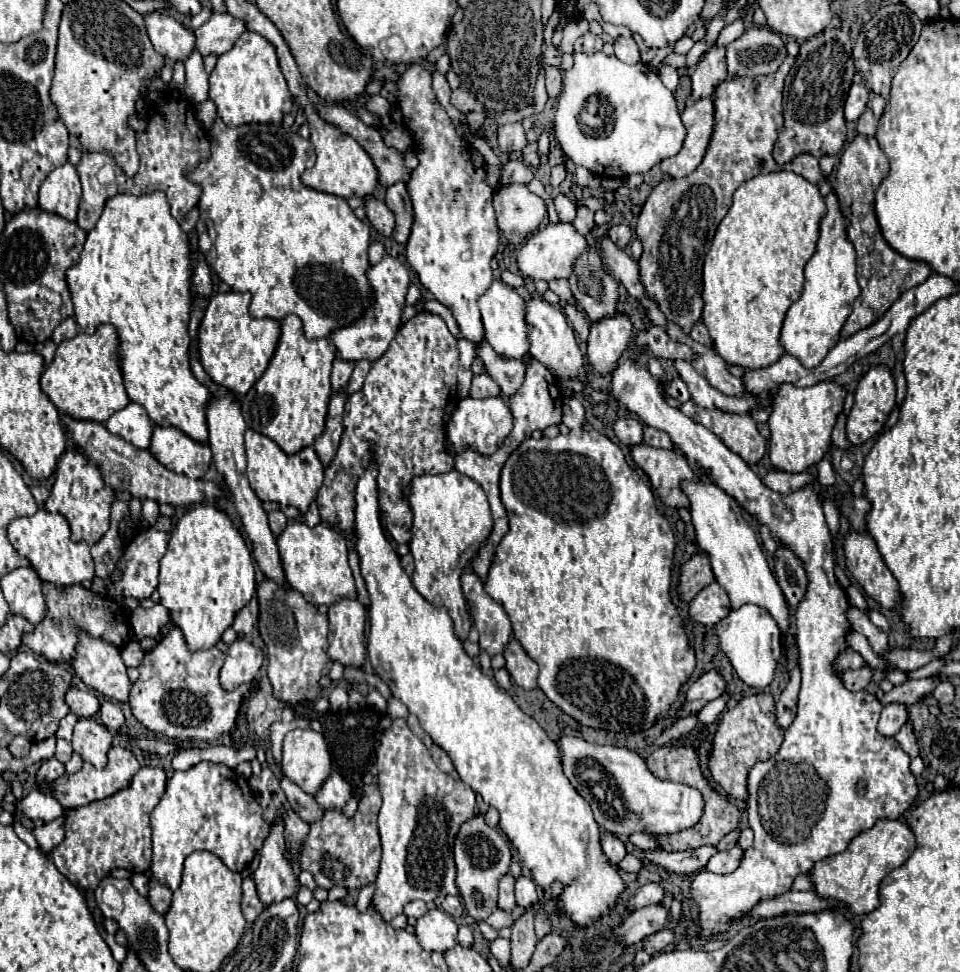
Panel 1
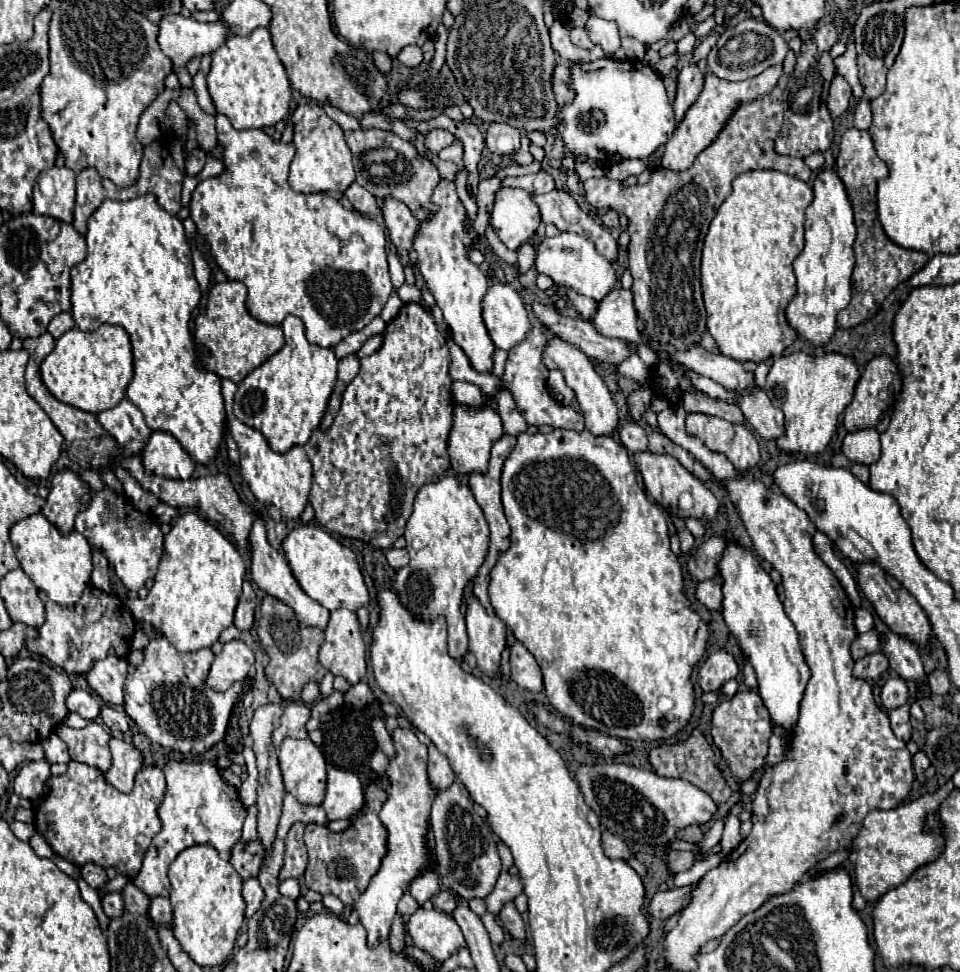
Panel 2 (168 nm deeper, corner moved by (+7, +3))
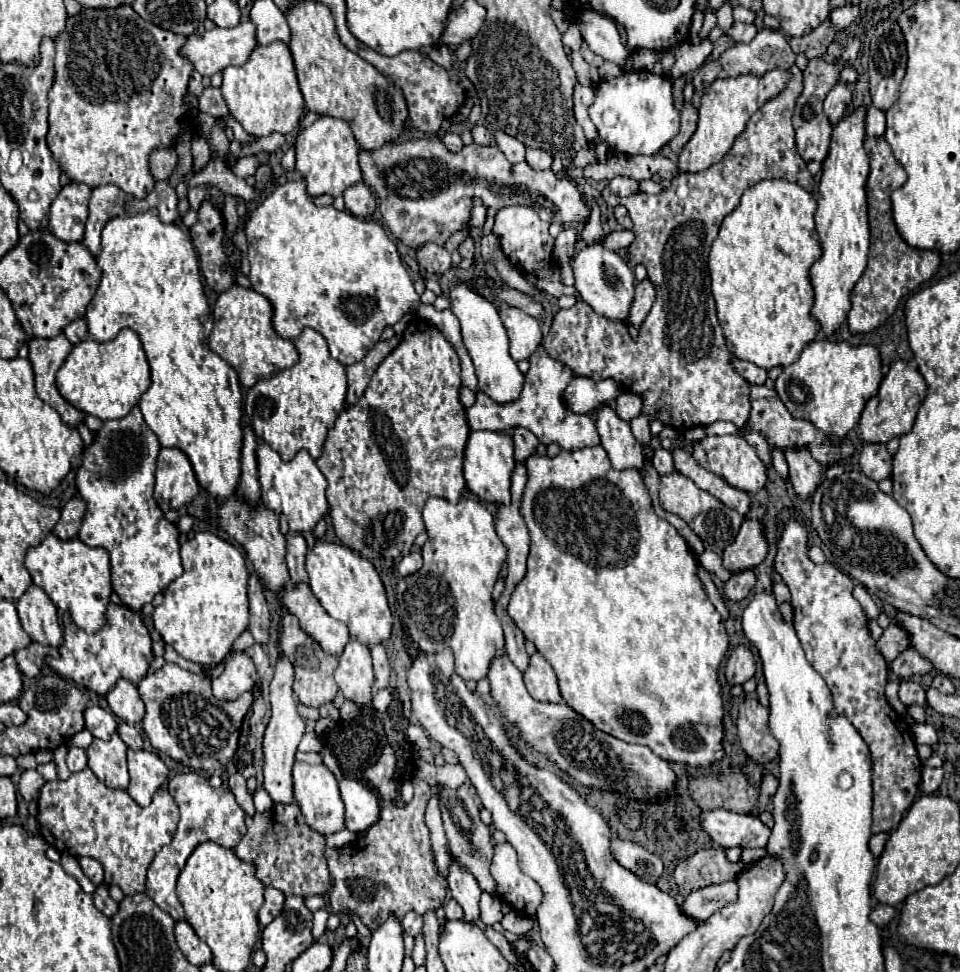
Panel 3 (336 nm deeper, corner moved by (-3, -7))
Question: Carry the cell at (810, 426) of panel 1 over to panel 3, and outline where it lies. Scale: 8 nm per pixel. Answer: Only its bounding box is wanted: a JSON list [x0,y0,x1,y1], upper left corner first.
[776,341,882,439]

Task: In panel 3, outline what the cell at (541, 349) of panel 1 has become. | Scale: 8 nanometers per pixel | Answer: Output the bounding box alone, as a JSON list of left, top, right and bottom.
[596,403,644,469]

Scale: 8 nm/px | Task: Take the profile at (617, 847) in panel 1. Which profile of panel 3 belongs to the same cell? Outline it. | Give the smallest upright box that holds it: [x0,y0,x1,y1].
[610,839,664,883]

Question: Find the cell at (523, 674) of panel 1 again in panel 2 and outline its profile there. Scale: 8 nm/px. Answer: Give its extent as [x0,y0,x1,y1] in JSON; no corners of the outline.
[510,641,544,693]

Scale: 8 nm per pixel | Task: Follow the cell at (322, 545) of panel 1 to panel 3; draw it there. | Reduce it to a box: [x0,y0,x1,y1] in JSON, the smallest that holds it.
[306,541,392,647]

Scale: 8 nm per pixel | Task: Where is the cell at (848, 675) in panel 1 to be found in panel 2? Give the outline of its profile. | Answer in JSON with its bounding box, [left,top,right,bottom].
[854,651,888,681]

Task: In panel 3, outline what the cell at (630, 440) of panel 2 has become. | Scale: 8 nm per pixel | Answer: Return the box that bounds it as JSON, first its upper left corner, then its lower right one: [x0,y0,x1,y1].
[652,449,674,475]

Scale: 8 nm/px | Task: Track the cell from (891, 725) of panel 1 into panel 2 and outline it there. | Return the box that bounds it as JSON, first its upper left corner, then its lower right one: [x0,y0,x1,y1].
[882,677,910,711]

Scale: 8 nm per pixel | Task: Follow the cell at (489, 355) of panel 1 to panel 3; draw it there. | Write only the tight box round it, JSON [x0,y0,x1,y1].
[514,427,538,461]

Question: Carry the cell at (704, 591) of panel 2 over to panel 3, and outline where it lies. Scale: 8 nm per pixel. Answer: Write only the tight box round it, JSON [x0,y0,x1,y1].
[724,571,756,601]

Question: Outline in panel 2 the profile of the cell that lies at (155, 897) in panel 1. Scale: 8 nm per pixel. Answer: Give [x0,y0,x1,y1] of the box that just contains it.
[150,897,172,927]

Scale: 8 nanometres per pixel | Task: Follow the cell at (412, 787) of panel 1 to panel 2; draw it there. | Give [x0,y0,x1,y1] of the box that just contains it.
[356,727,436,947]

